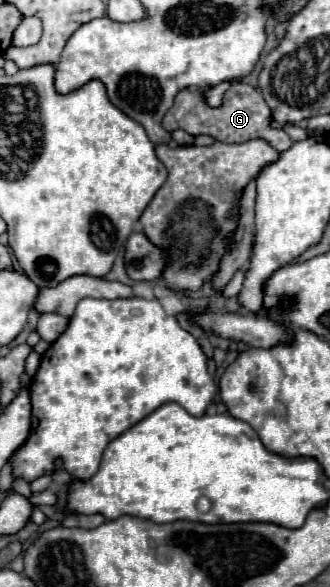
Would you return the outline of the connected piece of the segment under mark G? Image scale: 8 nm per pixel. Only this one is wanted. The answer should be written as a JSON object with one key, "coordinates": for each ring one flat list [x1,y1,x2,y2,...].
{"coordinates":[[232,82,230,90,224,94,224,102,220,108,210,108,198,90,190,90,190,88,180,90,174,100,174,106,164,116,162,126,168,132,182,128,184,132,188,132,192,136,208,134,208,136,214,136,216,140,226,142,226,144,240,144,240,142,252,140,252,138,264,138,278,152,284,152,292,146,292,138,284,130,270,128,270,118,266,116,266,102,264,102,260,90,252,88,244,82]]}

